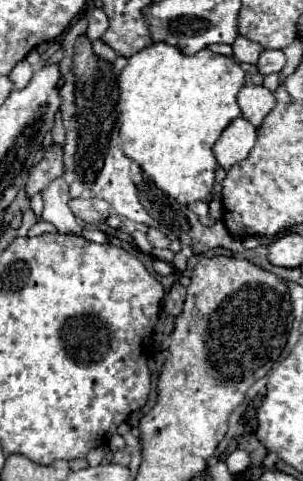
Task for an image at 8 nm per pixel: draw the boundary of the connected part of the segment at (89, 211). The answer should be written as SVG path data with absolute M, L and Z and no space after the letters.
M75 198L69 202L69 206L77 218L81 218L85 224L93 224L93 226L103 224L107 220L107 216L111 214L111 206L99 198L89 198L89 200Z

